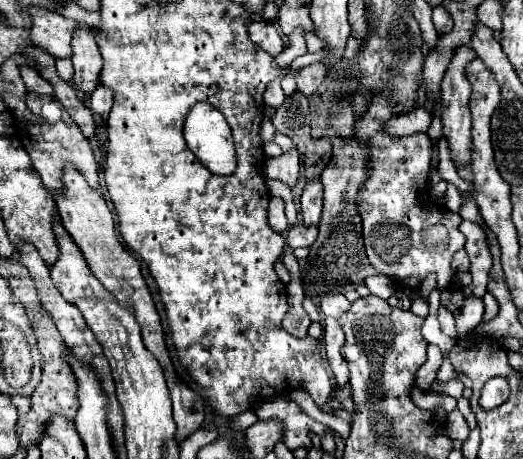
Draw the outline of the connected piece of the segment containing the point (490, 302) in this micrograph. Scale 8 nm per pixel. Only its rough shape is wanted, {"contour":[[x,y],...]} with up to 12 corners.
{"contour":[[490,292],[482,300],[485,306],[482,322],[498,314],[498,302]]}

